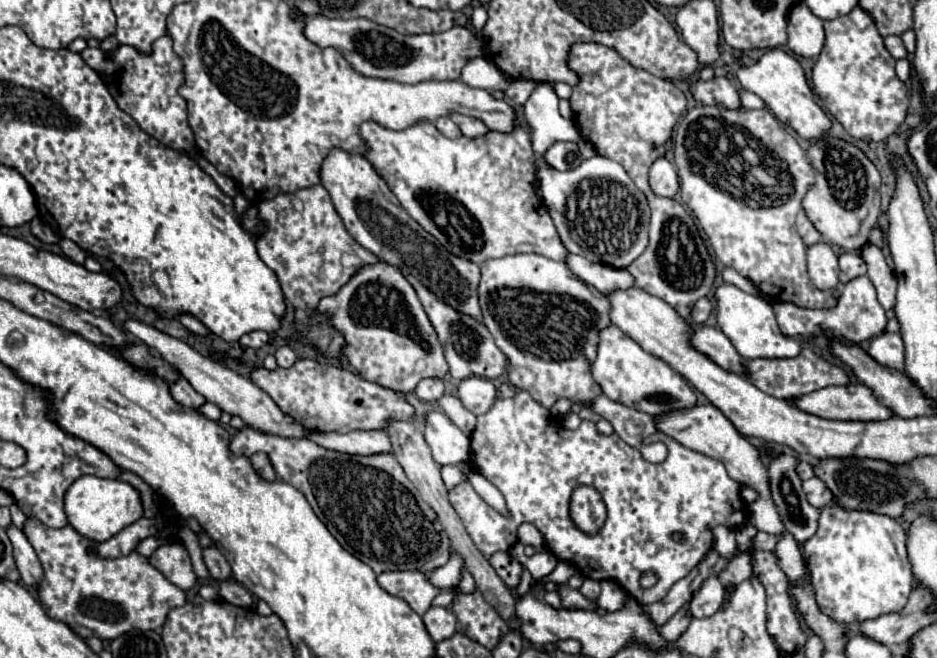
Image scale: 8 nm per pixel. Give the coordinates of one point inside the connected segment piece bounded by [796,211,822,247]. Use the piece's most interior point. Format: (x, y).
(807, 231)

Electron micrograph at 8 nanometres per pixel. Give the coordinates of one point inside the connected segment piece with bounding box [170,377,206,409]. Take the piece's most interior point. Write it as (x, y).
(181, 391)

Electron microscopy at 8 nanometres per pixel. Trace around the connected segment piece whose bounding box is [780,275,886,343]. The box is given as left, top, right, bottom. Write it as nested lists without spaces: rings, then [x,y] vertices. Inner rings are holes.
[[[862,275],[844,285],[836,305],[830,309],[800,309],[800,307],[790,305],[790,323],[782,323],[780,331],[788,337],[826,333],[826,335],[844,339],[848,343],[862,343],[878,333],[882,333],[884,329],[886,329],[886,311],[882,309],[882,305],[876,299],[876,289],[874,289],[872,281],[866,275]],[[800,329],[806,329],[806,331],[800,331]]]

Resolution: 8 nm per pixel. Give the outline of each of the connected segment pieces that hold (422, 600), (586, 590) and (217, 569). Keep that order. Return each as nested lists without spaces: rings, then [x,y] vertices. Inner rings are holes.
[[[420,571],[380,573],[378,583],[388,593],[402,597],[418,615],[424,615],[432,599],[440,593],[440,589],[434,589],[434,585],[430,585],[430,581],[426,581],[426,575]]]
[[[586,579],[580,587],[580,591],[588,597],[588,599],[596,599],[600,595],[600,583],[594,581],[594,579]]]
[[[216,547],[204,549],[204,561],[206,561],[208,571],[210,571],[210,575],[212,575],[214,579],[226,581],[226,579],[232,577],[232,569],[230,569],[226,557],[224,557]]]

